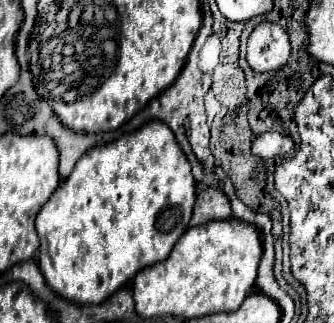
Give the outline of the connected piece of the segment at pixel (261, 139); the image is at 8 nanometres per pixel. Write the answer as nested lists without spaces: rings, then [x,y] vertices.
[[[263,132],[255,136],[251,144],[251,154],[263,160],[271,160],[271,158],[291,154],[291,152],[293,152],[293,140],[279,132]]]

